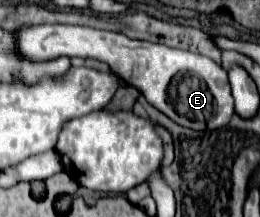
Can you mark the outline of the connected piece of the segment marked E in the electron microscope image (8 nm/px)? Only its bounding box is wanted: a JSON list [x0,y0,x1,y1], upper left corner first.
[16,24,234,130]

